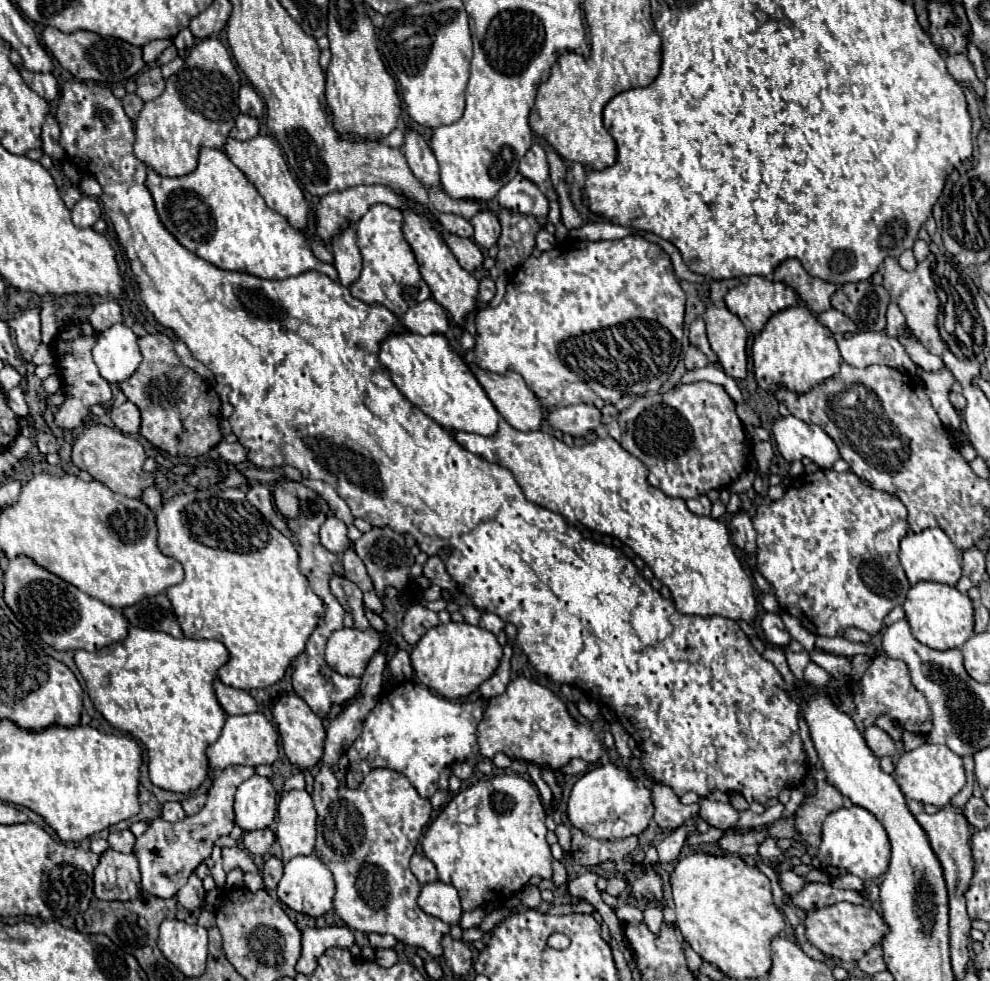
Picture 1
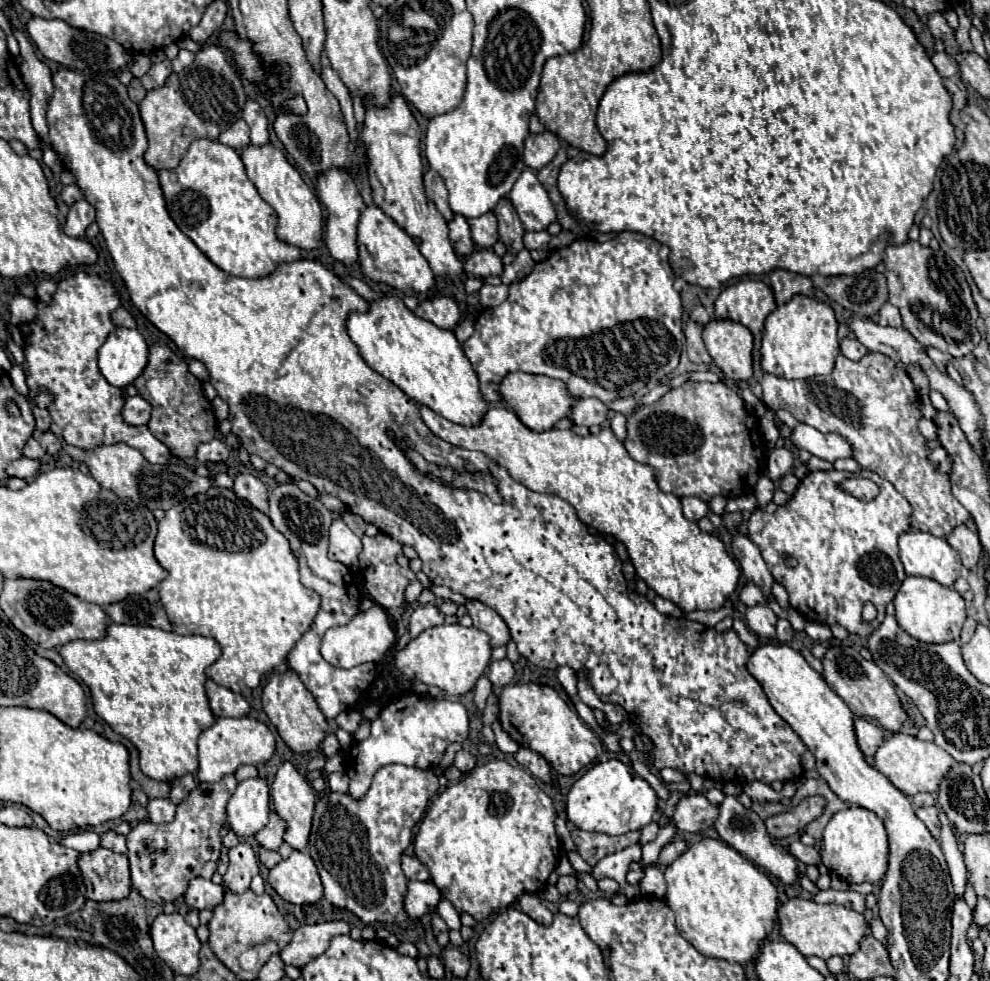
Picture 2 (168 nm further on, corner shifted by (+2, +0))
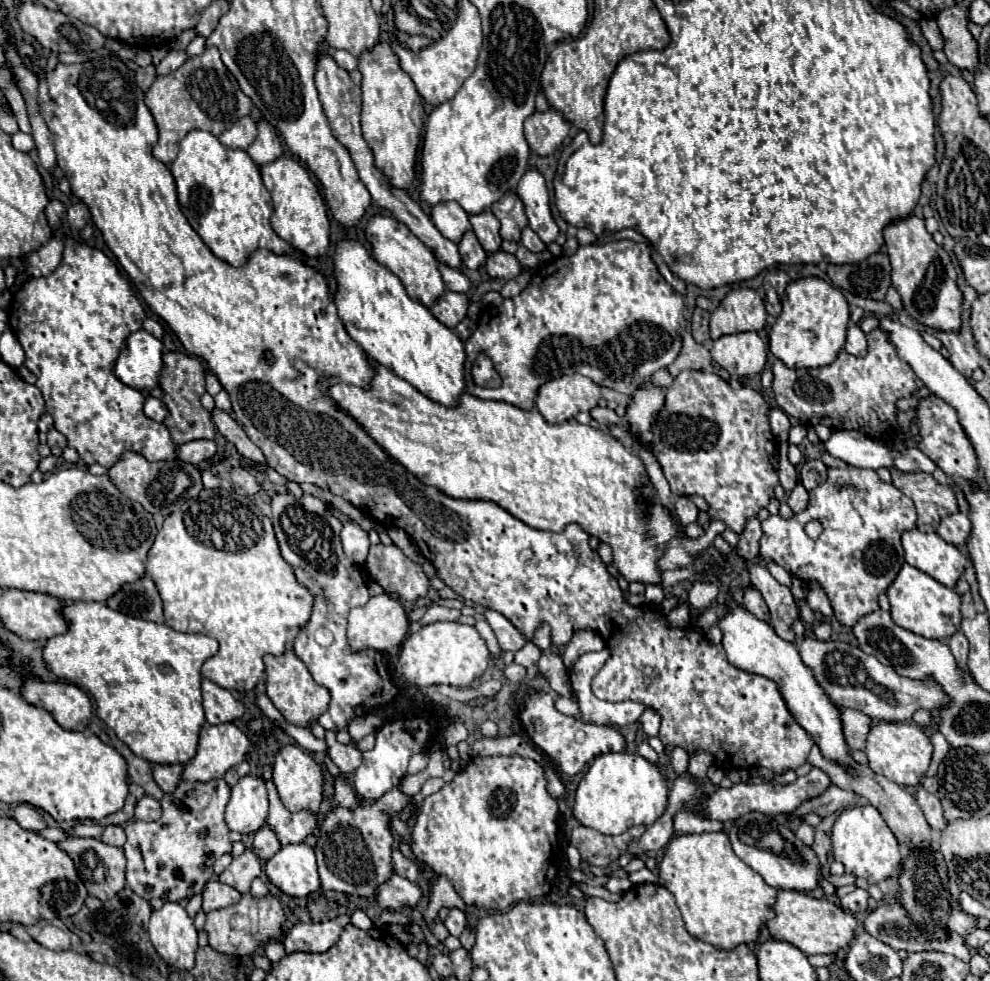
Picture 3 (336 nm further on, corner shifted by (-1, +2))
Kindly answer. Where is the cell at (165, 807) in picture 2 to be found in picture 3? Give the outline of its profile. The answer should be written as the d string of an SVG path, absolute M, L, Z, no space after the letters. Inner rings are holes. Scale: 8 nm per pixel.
M144 796L138 804L136 804L136 818L138 820L158 820L162 816L162 808L160 808L160 802L154 800L152 796Z

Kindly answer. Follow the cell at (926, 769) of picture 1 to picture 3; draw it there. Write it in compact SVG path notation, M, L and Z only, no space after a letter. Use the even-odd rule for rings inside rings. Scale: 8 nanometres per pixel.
M876 722L876 724L872 724L872 730L870 730L868 742L866 742L866 756L868 756L870 768L876 774L886 776L888 780L892 780L900 786L914 788L926 776L932 754L934 754L934 746L932 746L930 738L922 732L920 726L902 724L902 722Z

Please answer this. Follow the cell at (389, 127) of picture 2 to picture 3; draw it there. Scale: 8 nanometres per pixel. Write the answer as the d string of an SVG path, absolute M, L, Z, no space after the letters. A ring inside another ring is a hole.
M384 42L360 56L358 70L362 72L362 136L374 154L374 166L386 174L392 188L408 190L414 180L416 152L424 126L422 98L408 74L400 70L392 48Z

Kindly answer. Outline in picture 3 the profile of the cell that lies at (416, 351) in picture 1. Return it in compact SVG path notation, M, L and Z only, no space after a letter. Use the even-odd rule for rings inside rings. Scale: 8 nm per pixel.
M342 240L338 244L334 276L338 280L334 294L338 314L350 338L358 342L372 360L410 382L430 400L446 408L458 406L466 392L466 348L456 332L440 324L426 306L410 300L402 282L354 240Z

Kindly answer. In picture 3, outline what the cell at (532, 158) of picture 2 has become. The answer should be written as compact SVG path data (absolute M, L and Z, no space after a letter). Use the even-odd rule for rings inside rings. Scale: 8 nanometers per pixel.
M556 110L534 112L524 124L524 136L532 154L550 156L564 142L570 124Z

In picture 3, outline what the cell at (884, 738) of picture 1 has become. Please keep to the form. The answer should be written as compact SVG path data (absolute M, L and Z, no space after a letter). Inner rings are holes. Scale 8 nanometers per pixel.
M842 710L842 724L848 746L852 750L864 750L872 720L866 714L860 714L858 710Z

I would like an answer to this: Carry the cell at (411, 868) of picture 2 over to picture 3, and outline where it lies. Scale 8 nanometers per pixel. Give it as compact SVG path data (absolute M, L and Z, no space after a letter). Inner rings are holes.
M398 848L392 852L392 862L394 862L394 870L396 870L396 874L400 874L400 876L412 880L412 882L420 876L416 864L414 864L412 860L408 860Z

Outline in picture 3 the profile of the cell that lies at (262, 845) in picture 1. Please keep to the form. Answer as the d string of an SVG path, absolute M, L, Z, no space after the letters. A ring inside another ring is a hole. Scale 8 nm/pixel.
M266 780L268 798L270 798L270 814L266 818L266 826L276 834L282 846L286 844L300 844L312 830L316 828L318 816L308 812L290 812L280 802L276 786L272 780Z

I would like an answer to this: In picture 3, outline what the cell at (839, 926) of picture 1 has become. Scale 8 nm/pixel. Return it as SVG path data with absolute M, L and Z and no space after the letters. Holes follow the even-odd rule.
M778 890L778 900L774 904L776 916L766 922L770 934L776 940L784 940L800 948L806 956L810 954L836 954L838 950L848 948L854 938L854 930L858 928L856 918L842 910L840 906L828 902L826 898L818 900L810 894L796 890Z

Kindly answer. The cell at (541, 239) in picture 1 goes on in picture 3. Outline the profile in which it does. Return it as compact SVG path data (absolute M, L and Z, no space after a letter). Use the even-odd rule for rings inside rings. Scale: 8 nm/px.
M530 228L522 230L522 244L530 250L530 252L542 252L546 248L546 244L540 240L540 236L536 232L532 232Z

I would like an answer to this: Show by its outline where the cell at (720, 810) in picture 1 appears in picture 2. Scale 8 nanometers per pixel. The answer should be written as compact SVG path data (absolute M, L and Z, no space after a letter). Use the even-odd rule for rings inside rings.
M725 796L723 804L721 804L721 812L719 812L719 818L715 822L715 830L719 832L719 836L731 846L735 848L741 856L745 856L753 866L765 870L767 874L775 876L781 884L785 886L791 886L797 882L799 878L799 864L797 864L797 858L781 848L767 832L765 828L765 822L753 812L753 810L747 810L741 806L741 802L735 798L735 796Z

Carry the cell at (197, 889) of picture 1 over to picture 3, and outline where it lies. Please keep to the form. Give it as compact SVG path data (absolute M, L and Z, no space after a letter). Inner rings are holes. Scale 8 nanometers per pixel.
M210 880L202 890L202 898L204 898L202 908L208 914L212 910L220 910L236 904L240 900L240 892L236 892L232 886L226 886L218 880Z

